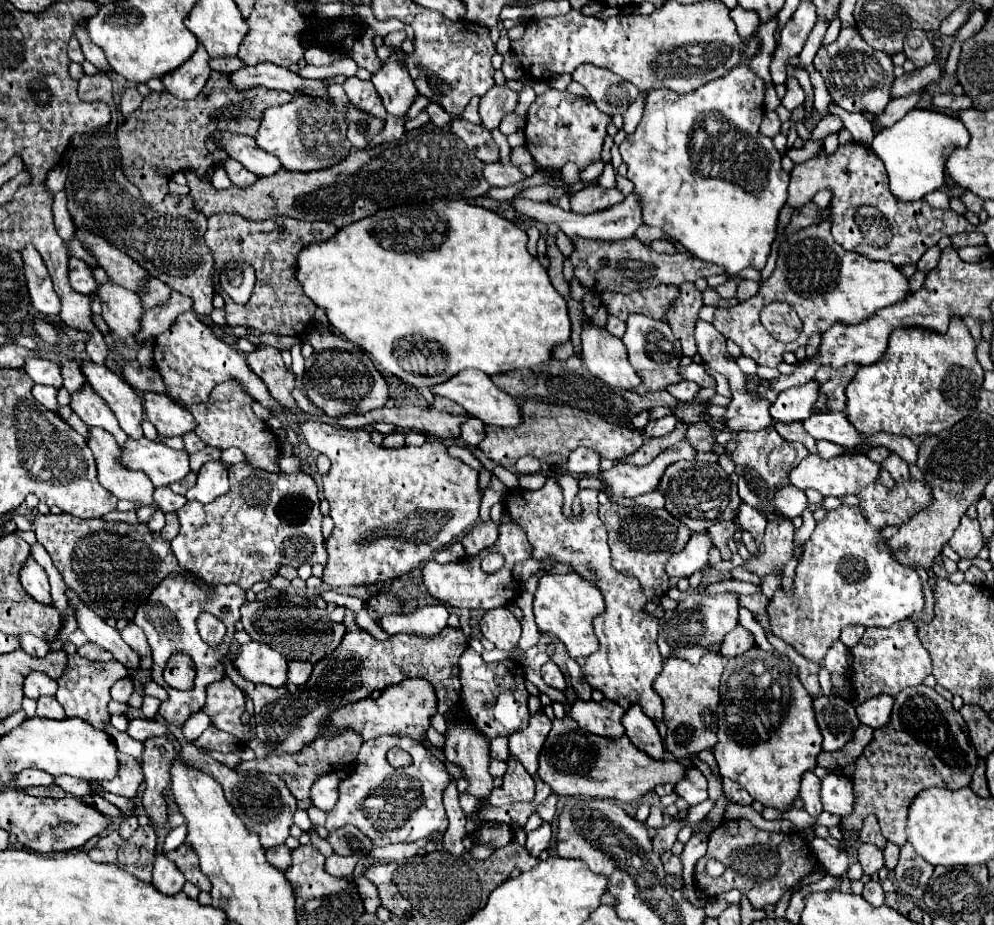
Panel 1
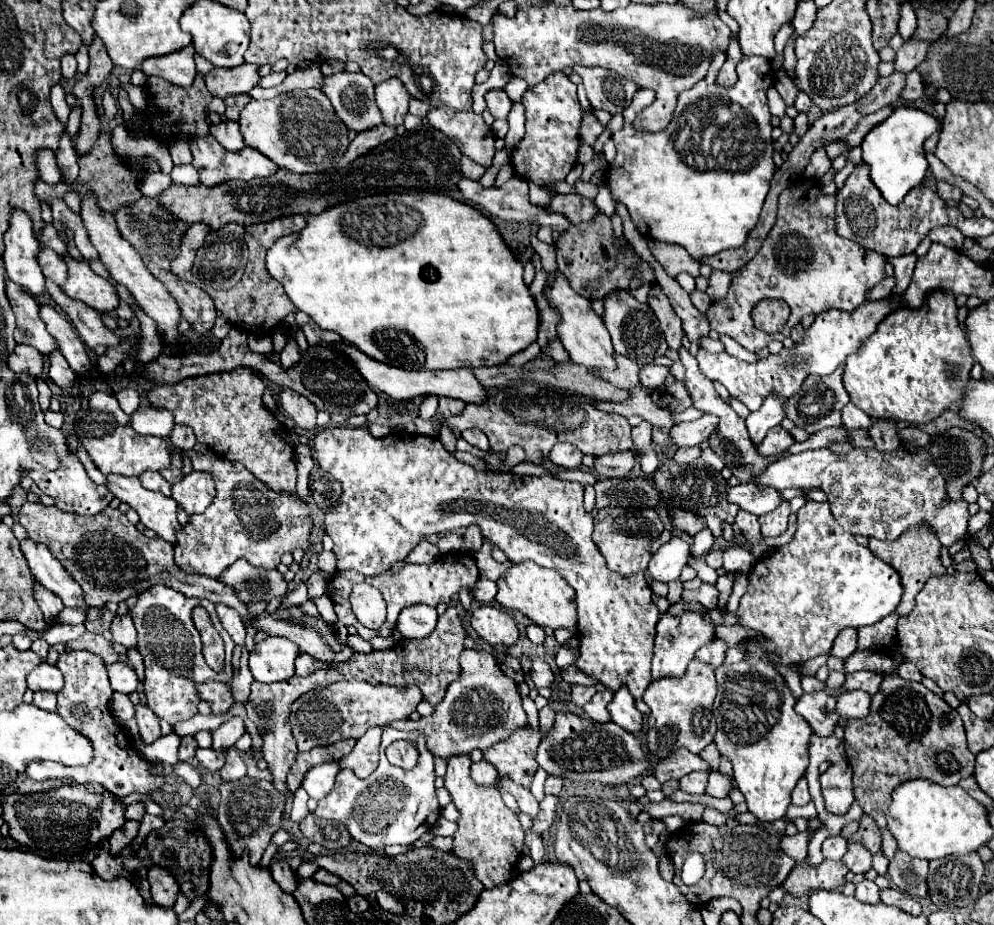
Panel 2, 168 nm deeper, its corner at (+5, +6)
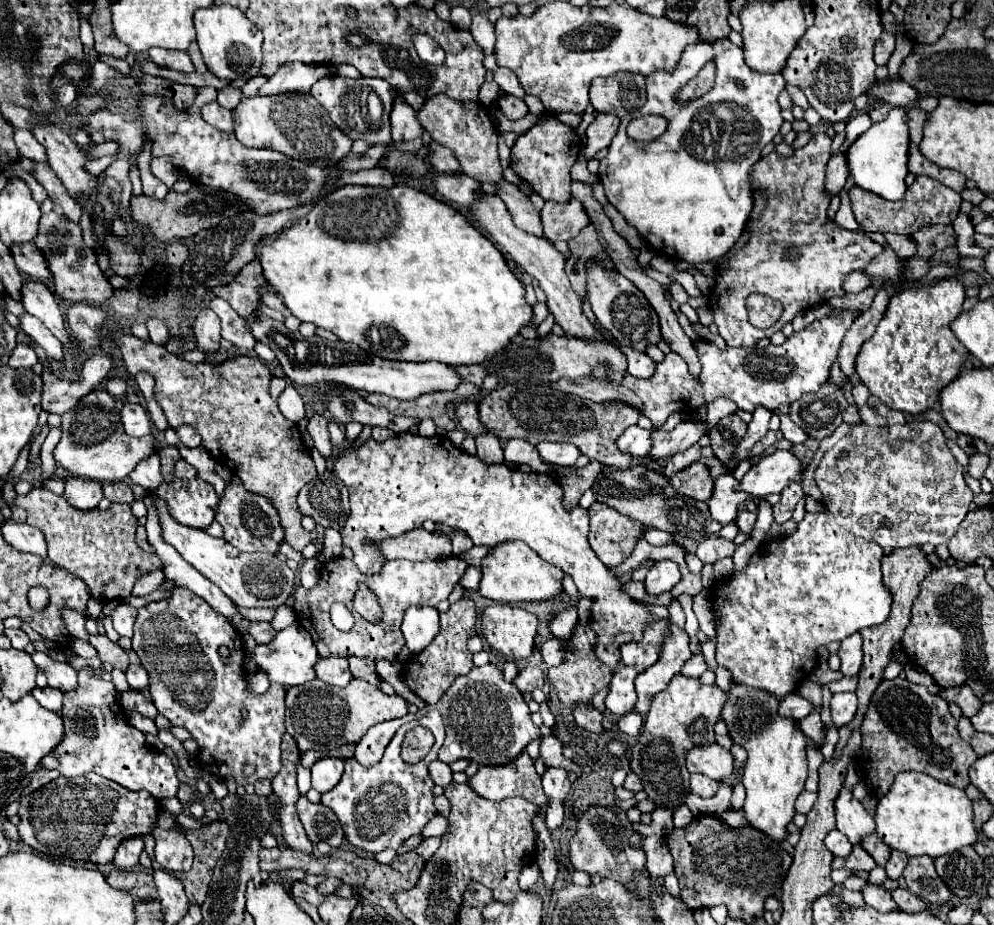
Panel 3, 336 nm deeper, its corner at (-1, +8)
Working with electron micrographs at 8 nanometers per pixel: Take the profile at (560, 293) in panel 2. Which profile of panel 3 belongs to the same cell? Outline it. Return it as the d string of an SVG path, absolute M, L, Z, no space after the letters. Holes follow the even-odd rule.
M481 191L481 197L477 197L477 201L471 205L471 211L473 211L473 217L479 221L479 227L487 233L487 237L493 243L497 243L499 247L503 247L503 251L507 251L513 257L513 261L525 273L529 273L533 279L537 279L537 285L547 295L549 311L555 315L555 321L565 329L567 335L581 337L581 339L587 339L587 341L601 339L597 327L591 325L589 319L583 315L583 311L581 311L583 299L571 289L571 283L569 283L569 279L565 275L565 269L563 269L565 267L565 257L553 247L553 243L549 243L543 237L537 239L535 235L529 235L529 233L521 231L513 223L511 215L509 215L509 211L507 211L507 207L505 207L505 203L501 201L499 195L489 195L489 193Z

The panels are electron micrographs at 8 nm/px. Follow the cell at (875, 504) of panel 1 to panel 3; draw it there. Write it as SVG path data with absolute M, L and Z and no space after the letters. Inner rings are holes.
M911 421L905 425L871 427L853 425L851 431L837 441L815 469L815 483L823 493L825 507L835 515L837 523L849 533L877 543L885 551L913 545L947 543L959 529L969 511L973 493L963 479L963 467L951 455L943 431L931 421Z

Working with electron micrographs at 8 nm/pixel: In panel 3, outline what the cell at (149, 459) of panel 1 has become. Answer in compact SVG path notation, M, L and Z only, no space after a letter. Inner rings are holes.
M93 389L85 397L81 397L75 407L71 407L67 413L61 415L61 439L53 451L53 457L73 477L109 483L109 481L123 481L133 471L133 467L141 459L145 459L145 455L149 455L149 451L155 451L155 437L145 435L141 439L133 439L133 437L125 435L125 431L121 431L121 415L115 409L113 397L107 391Z

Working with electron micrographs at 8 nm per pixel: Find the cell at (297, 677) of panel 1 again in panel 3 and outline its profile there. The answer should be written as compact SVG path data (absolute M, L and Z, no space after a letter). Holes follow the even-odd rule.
M329 657L329 659L319 659L319 661L317 661L317 679L325 681L325 683L329 683L329 685L347 687L349 681L353 679L353 675L351 675L351 671L349 671L347 659Z

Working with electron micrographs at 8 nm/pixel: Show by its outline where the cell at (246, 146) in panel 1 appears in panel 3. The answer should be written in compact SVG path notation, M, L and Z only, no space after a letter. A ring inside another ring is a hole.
M211 101L207 105L201 107L201 117L205 123L209 123L211 127L219 129L219 131L225 131L225 133L231 133L233 131L233 117L231 117L231 111L221 107L217 101Z

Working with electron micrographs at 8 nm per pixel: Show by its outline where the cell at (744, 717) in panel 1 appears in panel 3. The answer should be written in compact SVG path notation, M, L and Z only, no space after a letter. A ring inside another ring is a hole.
M731 683L731 693L721 711L723 713L721 717L727 723L729 737L733 741L737 741L741 747L745 747L749 753L747 767L743 773L743 785L747 789L747 799L745 799L745 807L743 807L745 819L753 829L769 835L773 841L779 843L787 837L787 825L791 823L791 819L795 815L795 799L805 789L807 739L799 729L795 729L795 721L777 715L777 703L779 703L779 699L771 699L771 695L765 695L765 691L749 691L749 687L733 687L733 683Z

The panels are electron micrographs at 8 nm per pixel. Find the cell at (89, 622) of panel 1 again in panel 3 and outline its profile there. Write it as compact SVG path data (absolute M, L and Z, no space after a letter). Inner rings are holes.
M5 519L1 525L1 533L3 533L3 539L17 551L47 557L47 543L39 529L27 523L15 523L13 519Z

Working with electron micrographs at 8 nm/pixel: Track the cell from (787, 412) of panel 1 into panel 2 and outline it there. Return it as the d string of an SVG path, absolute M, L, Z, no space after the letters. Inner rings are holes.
M767 397L767 401L761 405L759 411L749 413L747 417L747 429L749 435L753 439L753 443L761 443L763 437L767 435L767 431L771 427L781 425L781 421L787 417L787 409L785 409L785 401L779 397Z

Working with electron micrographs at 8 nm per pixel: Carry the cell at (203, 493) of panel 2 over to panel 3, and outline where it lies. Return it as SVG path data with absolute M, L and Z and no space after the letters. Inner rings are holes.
M201 477L191 481L175 479L171 483L161 483L153 493L167 503L169 515L181 525L207 529L215 521L219 497L213 485Z

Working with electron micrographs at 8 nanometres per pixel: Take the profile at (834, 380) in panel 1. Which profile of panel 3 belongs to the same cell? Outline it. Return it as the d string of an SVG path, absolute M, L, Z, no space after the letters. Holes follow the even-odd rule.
M825 383L817 393L797 399L797 403L791 405L789 419L797 423L811 439L821 441L843 423L841 413L845 407L847 401L843 391L831 383Z

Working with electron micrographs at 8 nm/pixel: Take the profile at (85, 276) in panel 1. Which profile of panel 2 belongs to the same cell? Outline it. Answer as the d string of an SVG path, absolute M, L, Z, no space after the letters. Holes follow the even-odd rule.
M43 247L39 251L39 265L43 269L43 275L49 277L49 279L53 279L55 283L63 285L63 281L67 281L67 275L69 275L67 273L67 265L65 265L63 257L59 257L53 249Z

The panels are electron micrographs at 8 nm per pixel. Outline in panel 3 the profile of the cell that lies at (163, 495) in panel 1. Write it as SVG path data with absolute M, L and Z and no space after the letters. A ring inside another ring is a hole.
M157 451L143 459L131 473L129 473L129 479L135 483L135 485L141 485L145 491L153 491L157 485L161 485L163 477L161 477L161 469L159 469L159 455Z

